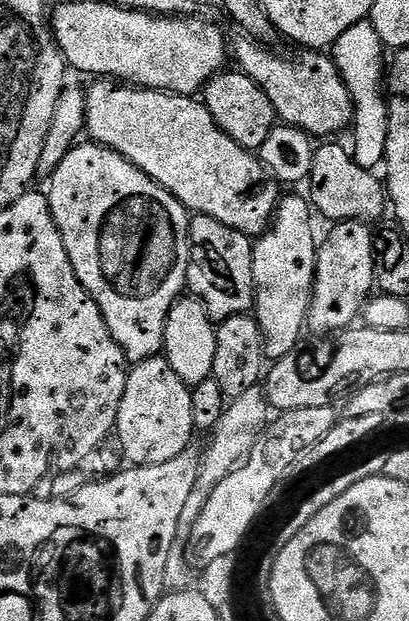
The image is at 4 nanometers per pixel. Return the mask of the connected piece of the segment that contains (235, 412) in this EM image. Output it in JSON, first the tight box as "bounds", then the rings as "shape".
{"bounds":[180,386,270,529],"shape":[[[257,386],[246,390],[246,394],[235,397],[225,407],[222,418],[216,423],[216,427],[210,433],[212,441],[208,444],[208,449],[203,449],[200,458],[200,473],[198,480],[194,482],[194,490],[190,493],[190,499],[186,501],[186,506],[182,509],[182,518],[180,519],[181,529],[191,529],[193,522],[202,512],[202,506],[206,504],[206,498],[226,478],[233,470],[240,467],[248,456],[254,450],[256,440],[264,431],[267,430],[270,423],[270,405],[264,395],[263,387]]]}

